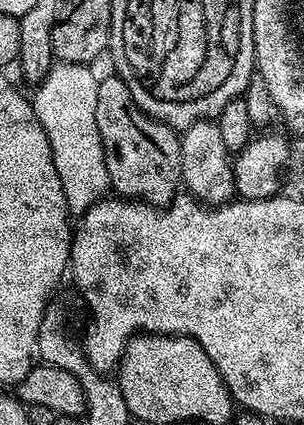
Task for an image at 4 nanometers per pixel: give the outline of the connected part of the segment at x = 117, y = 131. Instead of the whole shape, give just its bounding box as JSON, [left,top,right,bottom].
[97,76,183,206]

